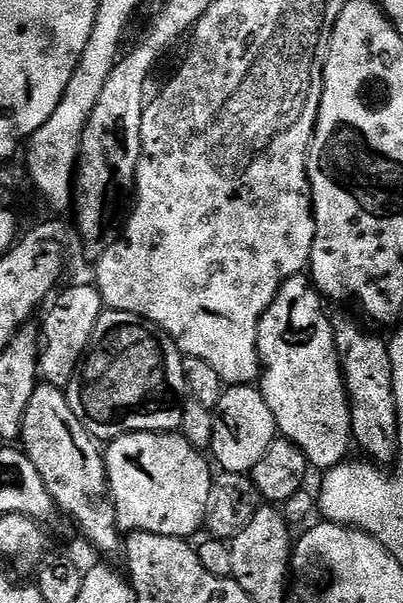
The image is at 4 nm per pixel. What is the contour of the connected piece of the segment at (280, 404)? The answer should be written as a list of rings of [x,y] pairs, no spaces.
[[[300,275],[290,277],[288,281],[284,281],[279,286],[277,295],[273,299],[273,303],[263,313],[263,318],[259,321],[259,363],[261,366],[261,376],[257,382],[258,388],[263,394],[265,403],[269,403],[269,411],[273,411],[273,419],[275,420],[276,430],[286,440],[291,441],[297,447],[301,447],[301,451],[305,455],[308,466],[312,470],[326,471],[334,469],[336,465],[342,465],[348,460],[347,452],[353,449],[351,439],[351,408],[347,402],[347,388],[343,385],[343,372],[339,370],[339,360],[337,359],[337,351],[335,350],[335,330],[333,328],[332,318],[327,318],[327,313],[323,310],[325,306],[324,298],[316,293],[314,286],[306,276]]]

